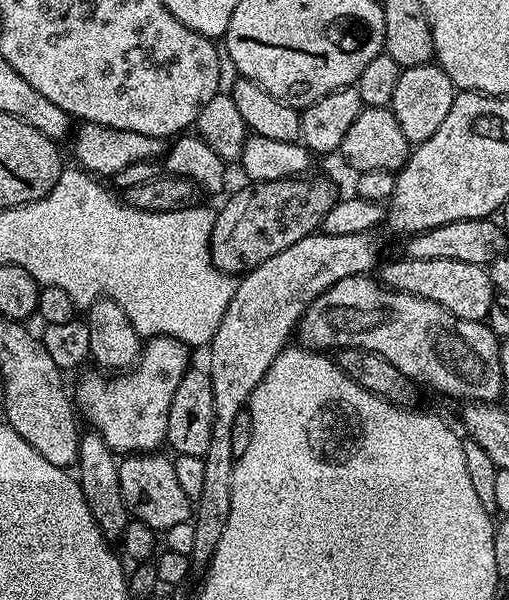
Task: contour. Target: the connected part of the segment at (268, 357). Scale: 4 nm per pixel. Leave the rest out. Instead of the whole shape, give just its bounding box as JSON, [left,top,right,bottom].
[190,230,376,566]

